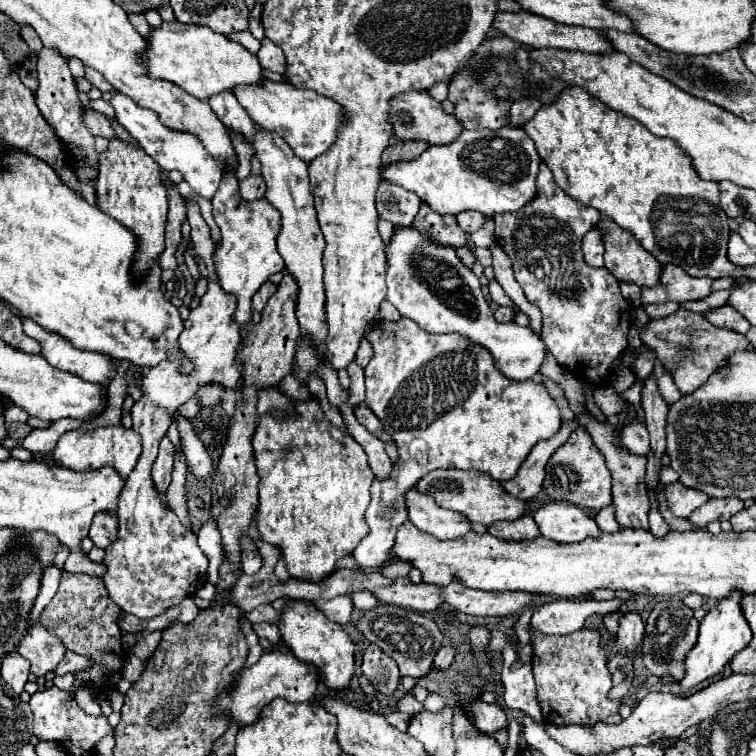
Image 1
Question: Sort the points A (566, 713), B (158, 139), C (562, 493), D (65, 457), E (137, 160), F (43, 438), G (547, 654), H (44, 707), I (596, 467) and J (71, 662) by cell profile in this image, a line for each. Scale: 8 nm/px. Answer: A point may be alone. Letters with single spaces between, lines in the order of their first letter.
A G
B
C I
D
E
F
H
J

